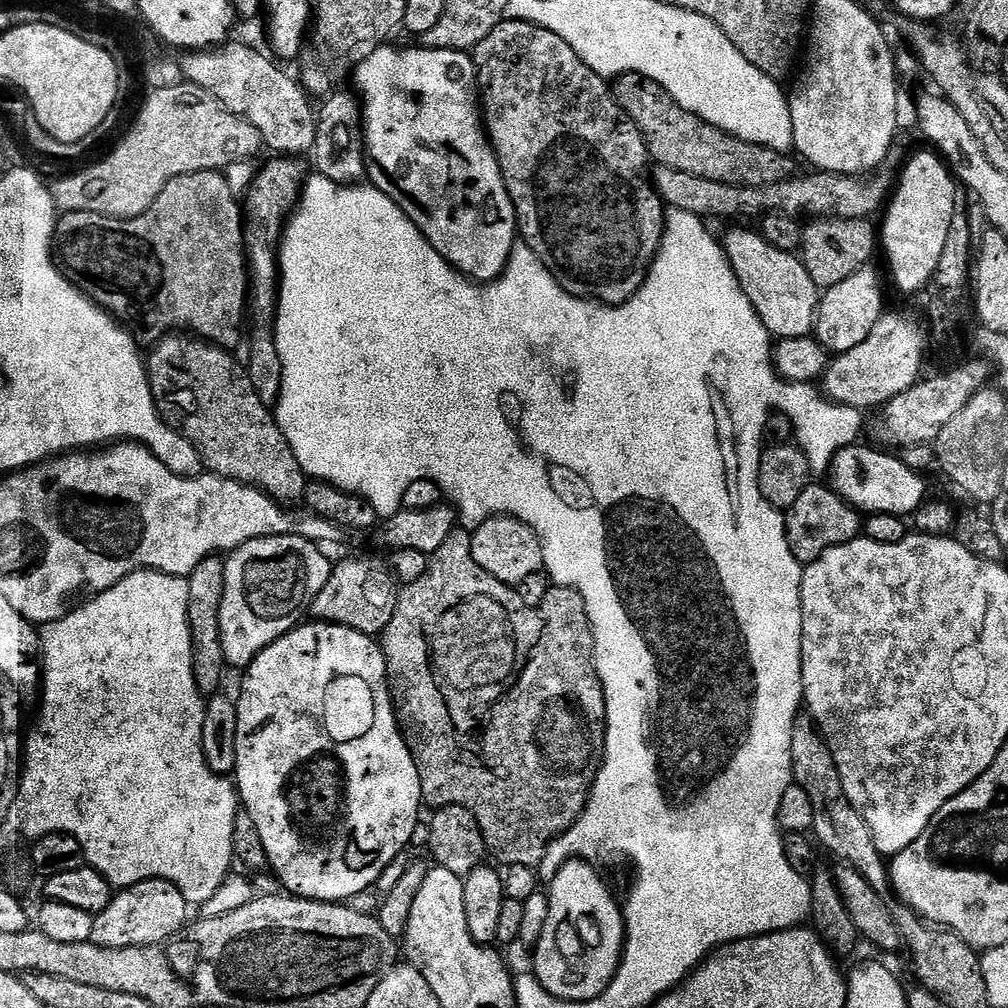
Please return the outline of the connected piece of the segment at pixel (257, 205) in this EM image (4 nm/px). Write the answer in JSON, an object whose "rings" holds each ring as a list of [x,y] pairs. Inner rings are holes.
{"rings":[[[277,155],[259,165],[252,185],[242,200],[244,214],[244,255],[250,269],[250,312],[262,323],[271,325],[276,318],[280,298],[280,245],[284,230],[292,219],[310,176],[310,168],[300,158]]]}

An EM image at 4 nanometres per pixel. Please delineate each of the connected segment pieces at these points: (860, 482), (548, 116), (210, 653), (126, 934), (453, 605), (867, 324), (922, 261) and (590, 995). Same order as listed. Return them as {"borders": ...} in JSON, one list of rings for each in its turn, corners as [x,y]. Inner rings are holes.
{"borders":[[[[860,447],[838,450],[838,454],[832,459],[830,487],[853,508],[864,514],[877,512],[905,518],[915,514],[926,500],[923,480],[925,477],[904,464],[899,455],[887,456],[884,452]]],[[[501,20],[482,42],[471,53],[472,60],[476,63],[476,79],[478,81],[478,96],[482,101],[482,120],[486,125],[488,139],[492,141],[492,149],[496,152],[498,166],[502,170],[502,178],[506,182],[506,190],[510,194],[512,204],[516,208],[516,223],[523,243],[530,250],[534,250],[536,257],[543,262],[551,272],[558,273],[561,286],[572,296],[585,300],[594,300],[601,304],[625,304],[644,284],[648,277],[648,269],[656,259],[660,243],[664,237],[664,217],[666,205],[656,193],[650,175],[650,157],[648,147],[632,119],[618,106],[612,97],[609,81],[599,76],[554,30],[546,30],[537,24],[522,22],[521,20]]],[[[219,555],[207,556],[186,577],[190,598],[188,599],[188,625],[192,635],[192,665],[194,666],[194,682],[201,694],[216,694],[221,691],[220,683],[224,680],[226,661],[222,650],[222,634],[220,633],[220,611],[222,610],[222,594],[226,590],[225,561]]],[[[143,880],[129,888],[119,889],[113,895],[110,906],[94,915],[94,934],[91,941],[107,948],[126,946],[154,946],[166,942],[189,923],[190,905],[182,890],[169,880]]],[[[457,530],[452,532],[450,538],[446,538],[446,542],[442,542],[442,546],[438,546],[438,550],[430,557],[426,574],[422,574],[422,578],[418,578],[418,582],[407,585],[399,593],[396,609],[394,610],[394,618],[390,618],[390,622],[382,634],[382,647],[384,649],[384,661],[388,667],[388,690],[392,694],[392,706],[396,710],[396,722],[399,724],[400,730],[404,734],[404,740],[408,744],[410,754],[418,766],[418,778],[422,782],[422,798],[424,799],[424,804],[427,807],[430,806],[429,809],[432,810],[445,808],[446,806],[462,806],[466,810],[470,810],[470,814],[474,814],[474,818],[478,822],[480,833],[484,836],[485,849],[491,855],[493,852],[501,860],[501,865],[507,866],[513,864],[514,866],[530,866],[531,868],[539,869],[542,858],[549,846],[583,814],[588,796],[592,793],[592,783],[596,781],[596,776],[600,773],[600,766],[604,762],[604,734],[608,730],[606,698],[604,697],[604,683],[600,681],[600,675],[596,673],[596,643],[594,642],[594,634],[592,633],[592,623],[586,614],[586,602],[582,602],[582,594],[578,594],[578,590],[574,590],[573,588],[557,588],[552,586],[549,587],[546,598],[536,608],[526,606],[522,602],[522,598],[518,598],[513,585],[498,582],[498,578],[494,578],[494,574],[486,574],[486,570],[482,570],[482,566],[478,566],[478,562],[474,562],[472,532],[468,530]],[[468,682],[482,682],[488,688],[488,692],[492,694],[492,700],[468,700]],[[460,710],[492,710],[492,712],[460,712]]],[[[872,266],[859,268],[846,282],[838,282],[838,286],[827,289],[821,295],[820,309],[816,311],[814,339],[830,354],[839,354],[854,350],[854,346],[862,346],[866,338],[870,338],[870,330],[878,326],[881,316],[885,315],[884,288],[880,285],[880,276]]],[[[935,151],[920,152],[906,164],[883,213],[882,252],[888,255],[888,268],[897,290],[923,293],[934,270],[938,270],[938,258],[942,258],[946,246],[958,184],[947,163]]],[[[567,860],[562,866],[562,870],[558,870],[558,874],[550,881],[550,887],[547,889],[549,900],[549,917],[546,918],[545,928],[542,930],[541,937],[538,938],[534,945],[534,953],[532,956],[532,968],[536,980],[551,996],[557,1000],[593,1000],[598,998],[605,990],[606,986],[614,978],[614,974],[620,965],[620,956],[624,953],[624,909],[621,901],[616,901],[614,893],[608,889],[608,884],[602,877],[596,873],[597,869],[589,864],[586,860]]]]}

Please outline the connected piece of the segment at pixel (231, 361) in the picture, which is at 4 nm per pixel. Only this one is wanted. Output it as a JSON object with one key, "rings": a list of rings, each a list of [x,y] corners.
{"rings":[[[173,334],[164,337],[155,345],[156,348],[146,360],[148,381],[152,387],[152,397],[160,417],[165,424],[180,436],[184,436],[200,451],[203,467],[211,475],[224,480],[237,480],[239,484],[249,484],[251,488],[260,488],[279,500],[281,505],[296,506],[304,498],[310,480],[305,476],[294,450],[286,442],[282,430],[276,425],[273,409],[258,398],[249,369],[235,360],[233,353],[217,344],[209,344],[191,334]]]}

